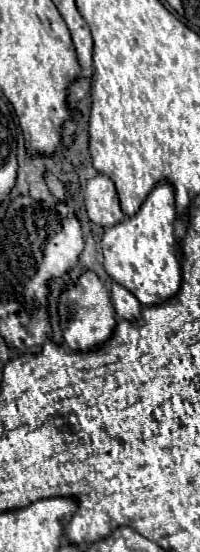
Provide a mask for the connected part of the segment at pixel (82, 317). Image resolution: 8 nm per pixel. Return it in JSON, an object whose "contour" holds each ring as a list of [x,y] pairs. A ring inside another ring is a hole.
{"contour":[[[92,271],[84,273],[72,289],[68,289],[60,295],[58,315],[60,315],[60,327],[62,327],[62,333],[64,333],[68,347],[72,351],[82,351],[82,353],[94,351],[100,345],[104,345],[112,337],[114,327],[118,323],[108,291],[102,285],[102,281],[98,279],[98,275],[94,275]]]}

